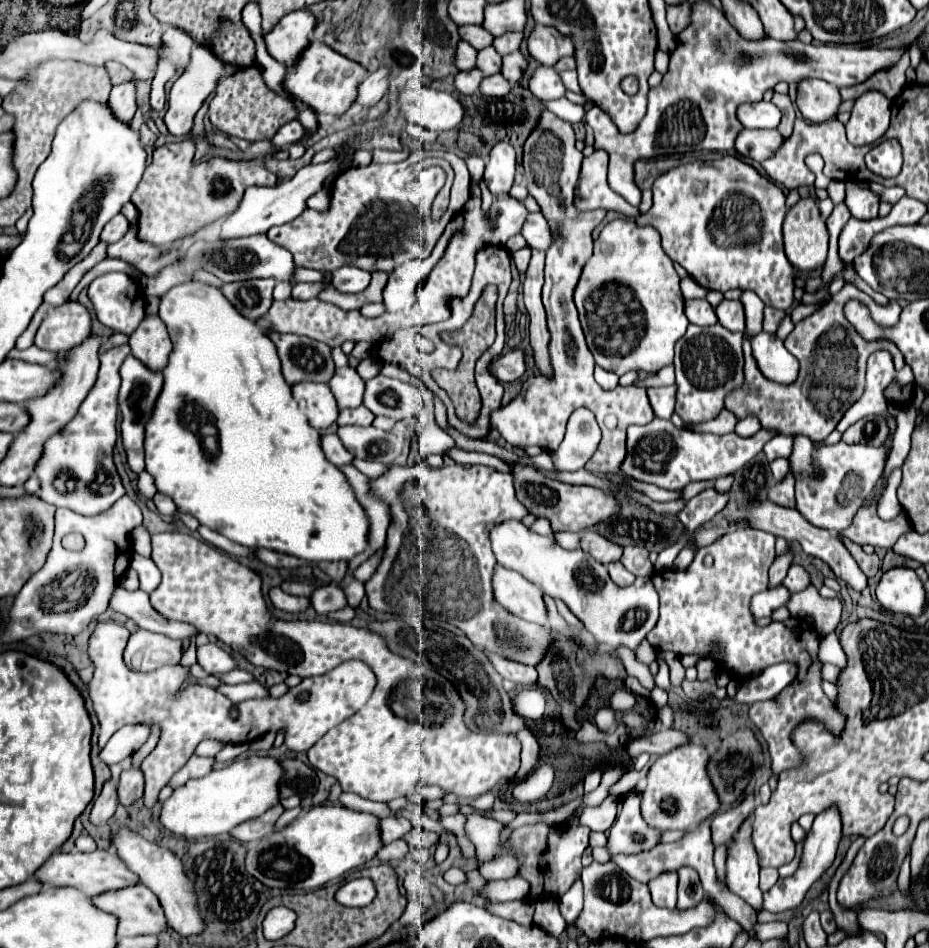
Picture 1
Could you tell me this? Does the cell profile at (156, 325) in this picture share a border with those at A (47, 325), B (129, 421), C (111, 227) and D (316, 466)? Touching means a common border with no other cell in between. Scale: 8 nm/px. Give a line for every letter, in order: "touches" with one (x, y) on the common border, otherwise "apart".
A: apart
B: touches (145, 364)
C: apart
D: touches (169, 338)

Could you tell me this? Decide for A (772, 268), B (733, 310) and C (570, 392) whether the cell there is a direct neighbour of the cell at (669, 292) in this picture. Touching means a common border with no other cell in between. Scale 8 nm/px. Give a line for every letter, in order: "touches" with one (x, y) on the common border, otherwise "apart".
A: touches (660, 237)
B: apart
C: touches (577, 309)

